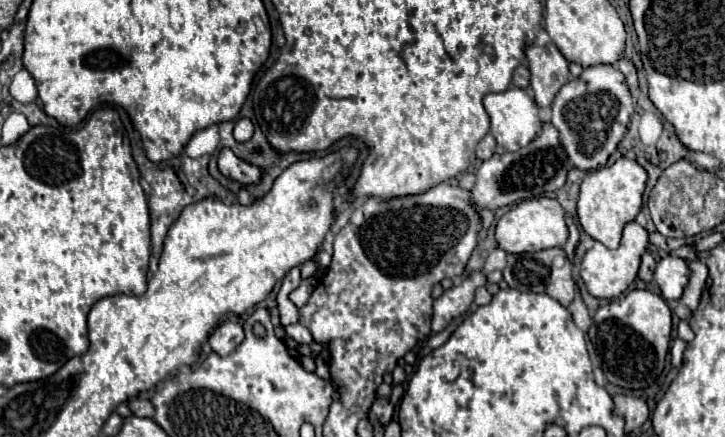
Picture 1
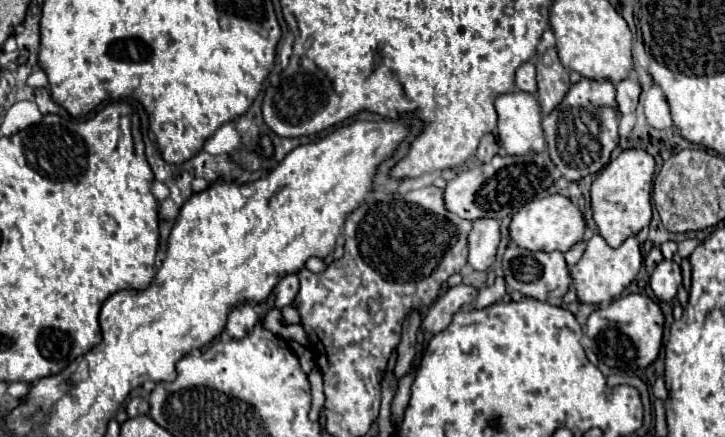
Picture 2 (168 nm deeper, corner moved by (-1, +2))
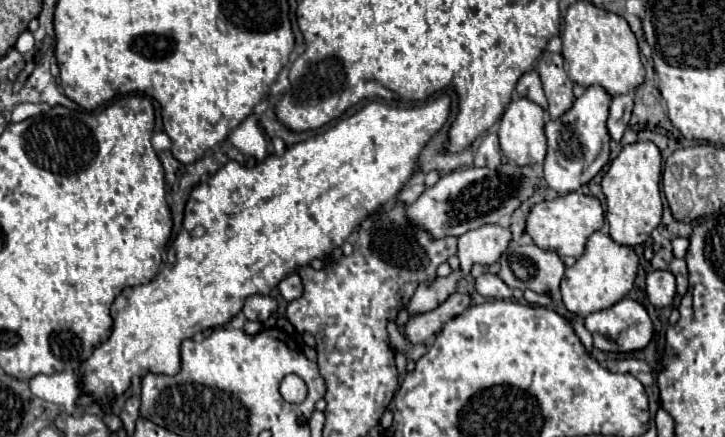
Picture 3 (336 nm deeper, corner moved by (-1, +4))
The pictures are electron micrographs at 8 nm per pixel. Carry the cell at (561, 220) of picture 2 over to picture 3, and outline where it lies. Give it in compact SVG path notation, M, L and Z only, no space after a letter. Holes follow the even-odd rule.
M571 192L553 200L543 200L531 208L531 214L527 218L527 234L533 238L537 246L543 250L555 252L561 258L563 256L575 256L579 258L585 252L587 238L601 230L605 224L605 214L601 208L601 202L595 196L583 194L583 192Z

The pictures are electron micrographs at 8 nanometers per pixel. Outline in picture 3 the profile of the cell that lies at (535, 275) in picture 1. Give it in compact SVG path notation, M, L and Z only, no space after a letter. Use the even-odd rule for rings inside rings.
M535 244L511 246L499 262L499 276L509 288L533 290L537 294L559 294L565 266L555 252L541 250Z

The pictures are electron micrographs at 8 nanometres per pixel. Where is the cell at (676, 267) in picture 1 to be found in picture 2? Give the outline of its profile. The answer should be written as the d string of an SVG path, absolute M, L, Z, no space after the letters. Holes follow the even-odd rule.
M663 260L649 280L655 296L663 302L671 302L677 296L677 290L681 286L681 268L673 260Z

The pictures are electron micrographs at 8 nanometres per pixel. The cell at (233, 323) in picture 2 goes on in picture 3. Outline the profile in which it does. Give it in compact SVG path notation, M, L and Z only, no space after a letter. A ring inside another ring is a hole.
M253 294L245 300L243 306L243 316L247 320L257 320L257 322L265 322L271 312L277 308L277 302L271 296L261 296L261 294Z

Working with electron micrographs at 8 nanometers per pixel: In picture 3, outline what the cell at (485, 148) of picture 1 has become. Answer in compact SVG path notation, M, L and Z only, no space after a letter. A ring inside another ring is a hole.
M487 134L479 142L479 148L477 148L477 154L475 154L475 166L497 168L499 164L501 164L501 152L499 152L497 134Z

